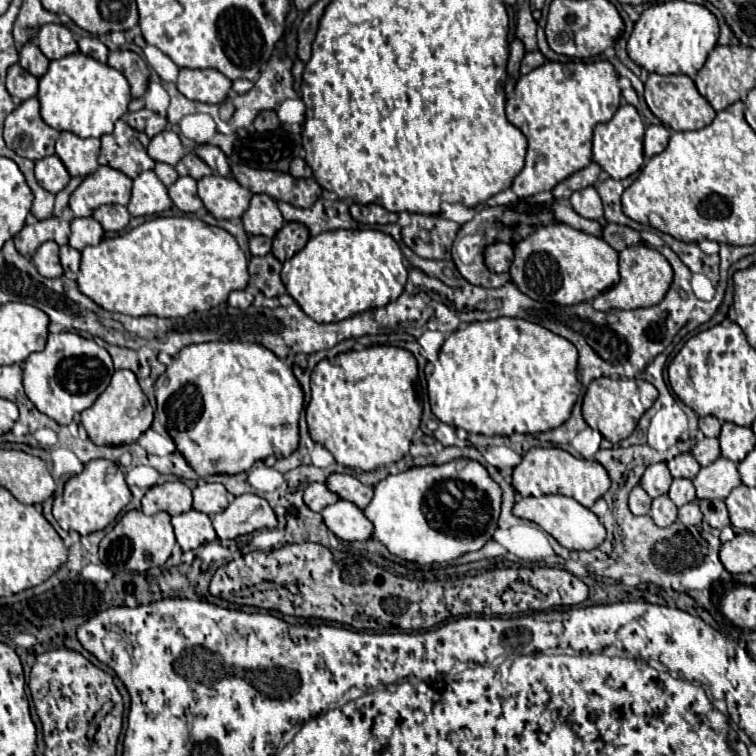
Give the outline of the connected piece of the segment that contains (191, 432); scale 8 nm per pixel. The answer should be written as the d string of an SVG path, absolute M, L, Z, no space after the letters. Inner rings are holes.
M204 342L184 346L174 362L156 380L158 420L168 430L176 448L198 476L208 474L240 474L254 462L268 456L284 458L298 448L298 420L304 406L304 392L276 354L252 342Z

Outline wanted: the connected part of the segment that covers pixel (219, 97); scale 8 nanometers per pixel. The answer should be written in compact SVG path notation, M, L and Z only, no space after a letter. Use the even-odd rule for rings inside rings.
M182 68L176 86L186 98L194 102L218 104L228 98L232 90L232 80L228 80L224 74L212 68L206 68L206 70Z

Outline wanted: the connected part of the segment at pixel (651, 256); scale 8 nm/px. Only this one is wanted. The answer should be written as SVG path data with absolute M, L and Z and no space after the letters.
M634 244L628 246L620 252L620 282L608 290L604 290L602 294L598 294L592 300L592 306L596 310L608 312L612 308L622 308L622 310L630 310L630 308L642 308L642 306L654 306L658 304L664 294L668 292L670 284L672 284L672 268L668 264L668 260L654 248L648 248L644 244Z

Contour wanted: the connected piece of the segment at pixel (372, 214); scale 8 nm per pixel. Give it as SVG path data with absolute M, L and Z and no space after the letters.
M352 204L350 206L350 214L354 220L362 222L362 224L368 224L368 226L374 226L374 224L388 224L388 222L396 222L398 220L398 214L396 212L390 212L378 204L366 204L366 206L360 206L360 204Z

